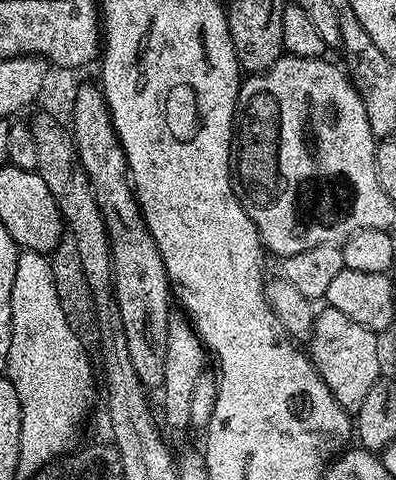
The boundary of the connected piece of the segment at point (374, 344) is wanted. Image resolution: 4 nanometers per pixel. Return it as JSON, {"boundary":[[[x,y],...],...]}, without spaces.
{"boundary":[[[323,308],[312,326],[309,341],[311,363],[317,368],[321,380],[325,380],[329,392],[333,392],[337,404],[349,412],[359,411],[361,404],[365,404],[365,396],[369,396],[369,388],[379,380],[380,345],[376,331],[330,308]]]}

